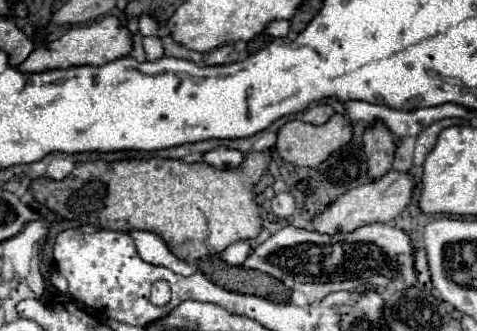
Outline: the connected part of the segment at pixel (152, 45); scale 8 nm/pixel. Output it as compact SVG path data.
M146 37L142 39L144 43L144 51L146 51L146 57L152 61L152 59L160 59L164 55L164 49L162 49L162 43L158 37Z

